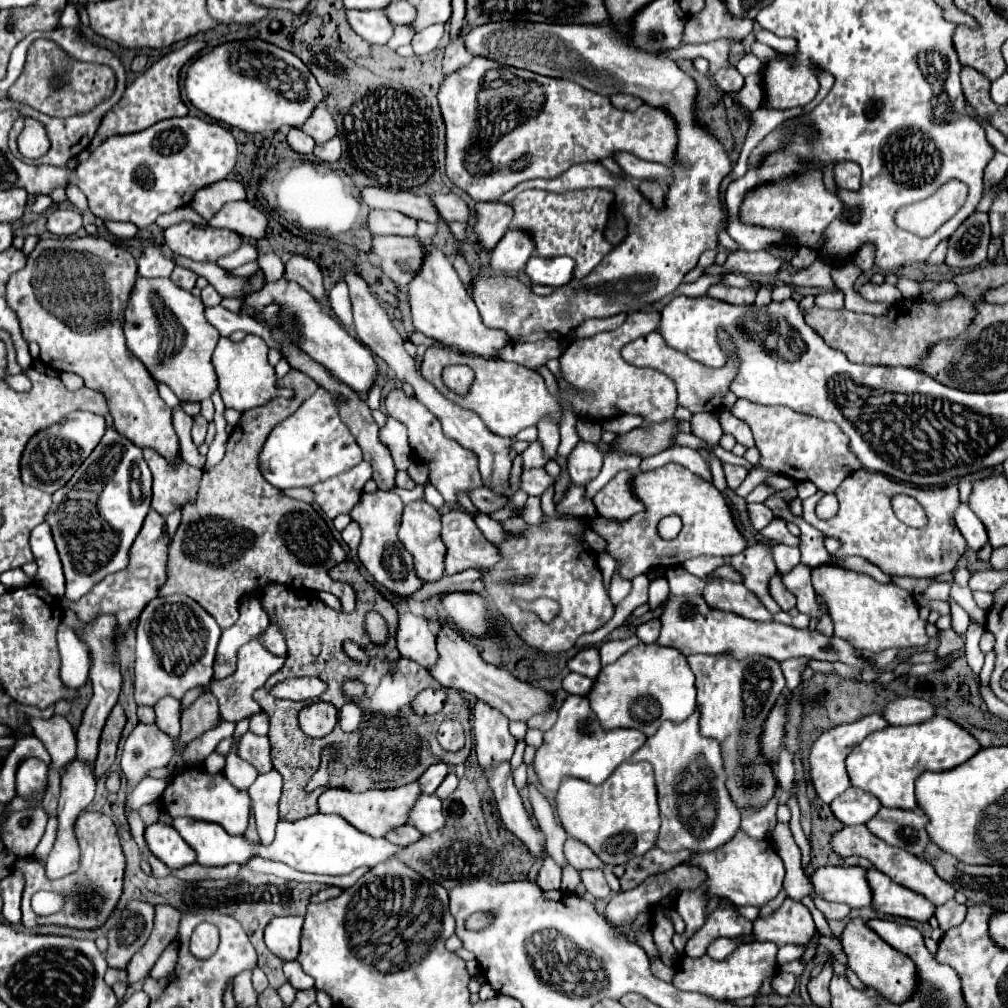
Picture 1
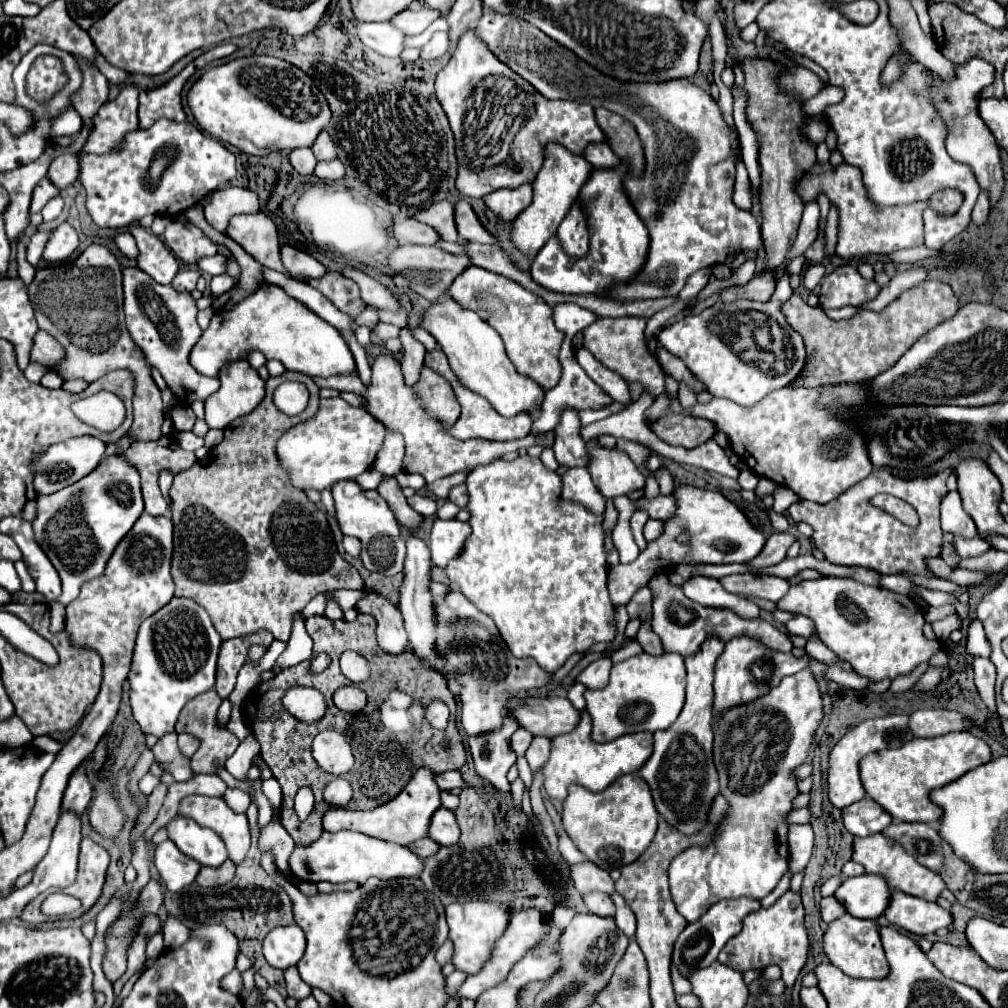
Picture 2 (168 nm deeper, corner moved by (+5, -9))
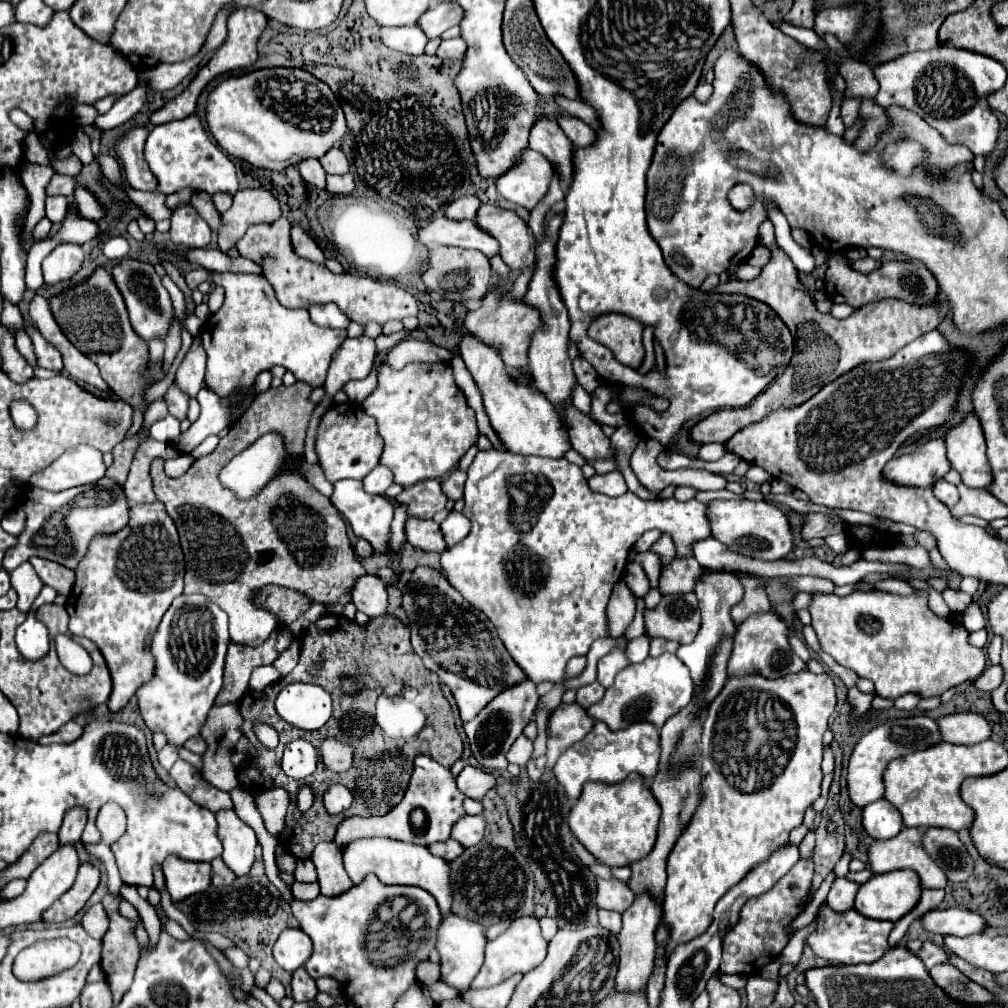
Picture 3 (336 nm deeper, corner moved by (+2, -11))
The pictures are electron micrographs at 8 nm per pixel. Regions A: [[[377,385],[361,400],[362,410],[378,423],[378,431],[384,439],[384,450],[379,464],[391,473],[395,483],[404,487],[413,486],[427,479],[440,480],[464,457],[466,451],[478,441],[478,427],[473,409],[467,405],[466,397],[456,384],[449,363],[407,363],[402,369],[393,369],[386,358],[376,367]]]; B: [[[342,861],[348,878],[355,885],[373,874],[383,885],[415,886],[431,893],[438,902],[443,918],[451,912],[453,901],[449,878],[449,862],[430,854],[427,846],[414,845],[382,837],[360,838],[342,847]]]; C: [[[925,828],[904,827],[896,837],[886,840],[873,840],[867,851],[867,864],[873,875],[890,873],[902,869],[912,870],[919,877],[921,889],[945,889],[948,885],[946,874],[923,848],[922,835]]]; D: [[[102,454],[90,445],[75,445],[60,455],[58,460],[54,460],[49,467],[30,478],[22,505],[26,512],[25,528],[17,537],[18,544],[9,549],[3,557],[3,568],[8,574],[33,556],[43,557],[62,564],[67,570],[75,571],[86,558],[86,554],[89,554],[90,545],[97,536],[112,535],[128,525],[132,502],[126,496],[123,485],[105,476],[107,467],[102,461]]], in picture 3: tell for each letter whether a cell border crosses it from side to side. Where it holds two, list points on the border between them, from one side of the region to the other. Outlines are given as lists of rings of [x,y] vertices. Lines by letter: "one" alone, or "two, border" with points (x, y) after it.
A: one
B: one
C: one
D: two, border (105, 476), (93, 482), (79, 484), (59, 491), (45, 490), (32, 484), (28, 485)

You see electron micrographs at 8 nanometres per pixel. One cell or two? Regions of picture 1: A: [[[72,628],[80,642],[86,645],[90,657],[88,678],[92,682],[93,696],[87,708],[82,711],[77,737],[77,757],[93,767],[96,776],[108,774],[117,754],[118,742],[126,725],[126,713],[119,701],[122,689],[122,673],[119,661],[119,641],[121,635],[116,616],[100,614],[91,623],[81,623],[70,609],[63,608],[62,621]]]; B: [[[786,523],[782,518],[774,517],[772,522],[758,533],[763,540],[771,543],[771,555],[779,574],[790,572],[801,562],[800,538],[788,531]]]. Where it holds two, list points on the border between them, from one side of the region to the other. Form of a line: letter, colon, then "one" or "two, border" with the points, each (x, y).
A: two, border (118, 700), (111, 708), (101, 728), (96, 757), (92, 766)
B: two, border (771, 545), (773, 543), (782, 543), (798, 548)

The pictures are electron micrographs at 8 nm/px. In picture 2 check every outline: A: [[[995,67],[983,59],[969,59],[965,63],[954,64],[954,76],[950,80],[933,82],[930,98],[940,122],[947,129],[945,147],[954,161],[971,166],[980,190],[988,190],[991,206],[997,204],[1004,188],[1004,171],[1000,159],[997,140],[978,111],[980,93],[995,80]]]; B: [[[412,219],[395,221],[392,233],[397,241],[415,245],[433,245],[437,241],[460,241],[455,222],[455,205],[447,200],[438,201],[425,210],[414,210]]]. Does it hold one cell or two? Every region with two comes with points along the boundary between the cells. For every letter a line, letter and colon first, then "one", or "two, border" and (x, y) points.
A: one
B: two, border (413, 218), (429, 224), (442, 239)

